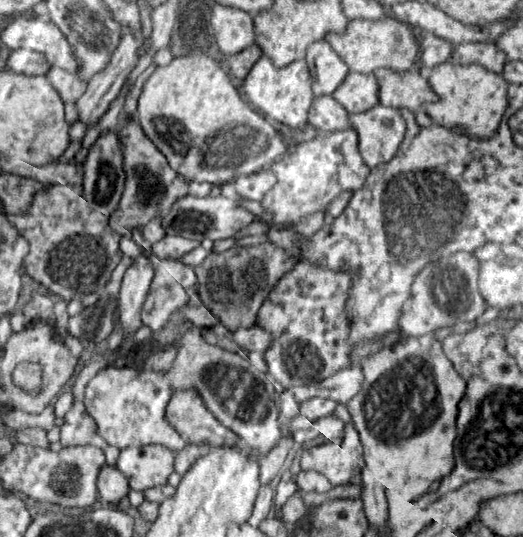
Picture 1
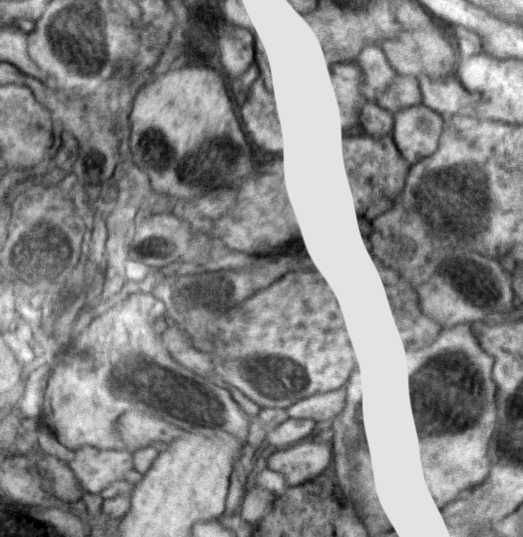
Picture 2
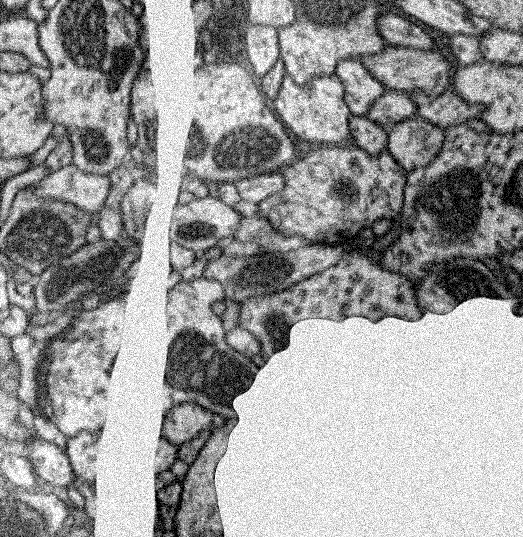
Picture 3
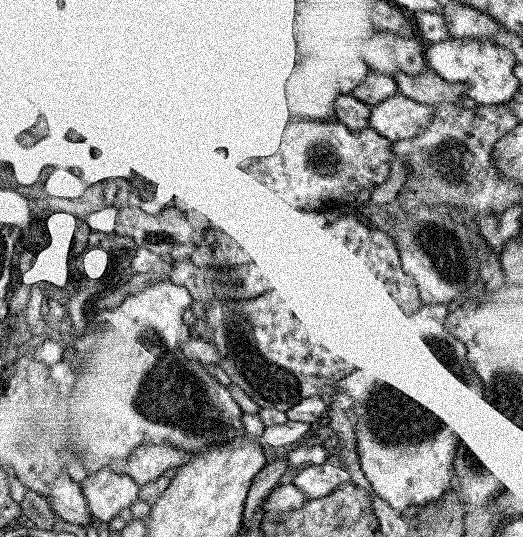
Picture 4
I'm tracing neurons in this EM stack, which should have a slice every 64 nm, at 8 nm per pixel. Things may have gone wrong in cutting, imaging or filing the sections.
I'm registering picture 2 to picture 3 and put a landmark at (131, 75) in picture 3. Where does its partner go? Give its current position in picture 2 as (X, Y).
(136, 81)

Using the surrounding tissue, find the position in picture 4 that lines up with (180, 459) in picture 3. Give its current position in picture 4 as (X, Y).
(143, 499)

